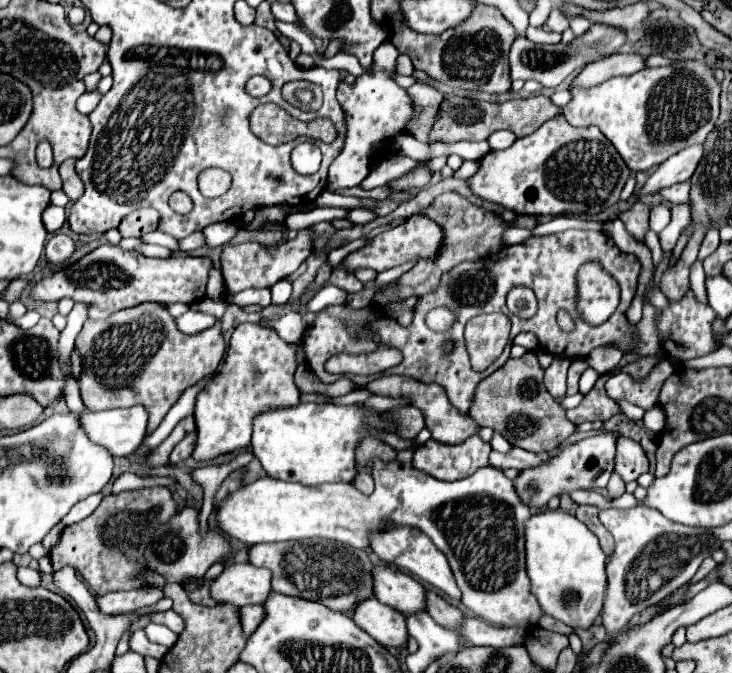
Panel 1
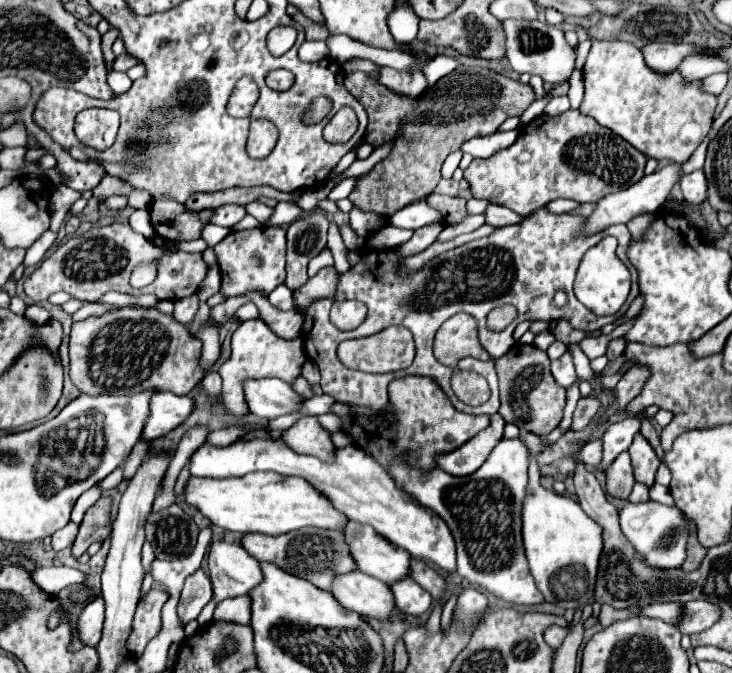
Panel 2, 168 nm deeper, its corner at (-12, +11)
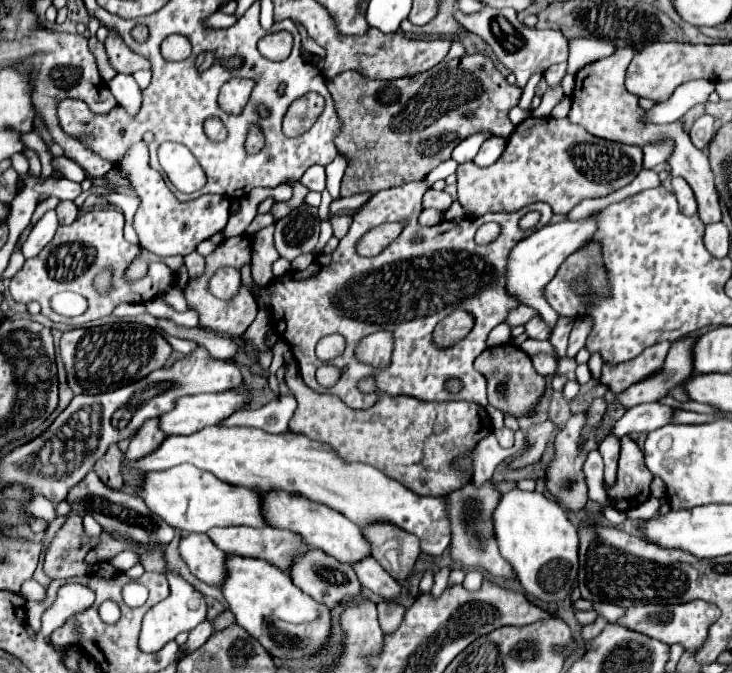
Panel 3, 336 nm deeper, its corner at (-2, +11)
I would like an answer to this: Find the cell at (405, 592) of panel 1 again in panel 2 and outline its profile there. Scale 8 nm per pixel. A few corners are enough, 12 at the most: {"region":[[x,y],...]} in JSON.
{"region":[[370,525],[342,535],[362,573],[384,583],[408,577],[410,553]]}

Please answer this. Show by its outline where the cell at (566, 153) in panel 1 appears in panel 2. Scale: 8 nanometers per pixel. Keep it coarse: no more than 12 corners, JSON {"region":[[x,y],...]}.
{"region":[[578,111],[542,113],[464,171],[518,215],[596,203],[646,155]]}

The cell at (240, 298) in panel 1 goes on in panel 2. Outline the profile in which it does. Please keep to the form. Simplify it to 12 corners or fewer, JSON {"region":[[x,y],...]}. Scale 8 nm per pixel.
{"region":[[286,285],[276,287],[270,303],[288,311],[294,309],[292,291]]}

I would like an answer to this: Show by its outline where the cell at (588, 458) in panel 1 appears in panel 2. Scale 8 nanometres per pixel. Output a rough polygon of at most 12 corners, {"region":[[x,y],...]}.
{"region":[[638,417],[610,423],[602,435],[606,471],[640,431]]}

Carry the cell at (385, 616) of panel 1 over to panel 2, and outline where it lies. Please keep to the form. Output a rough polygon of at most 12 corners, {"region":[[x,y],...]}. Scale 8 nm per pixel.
{"region":[[358,569],[334,577],[344,609],[386,619],[394,609],[386,583]]}

